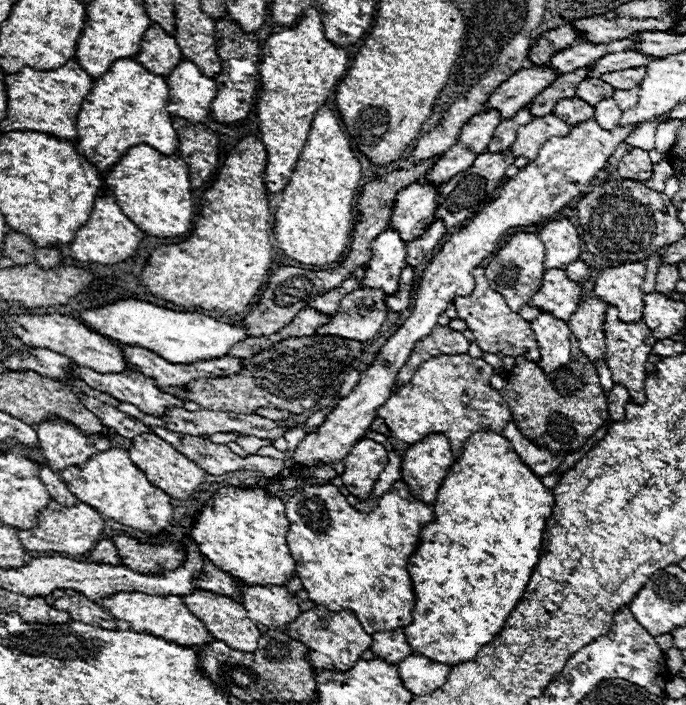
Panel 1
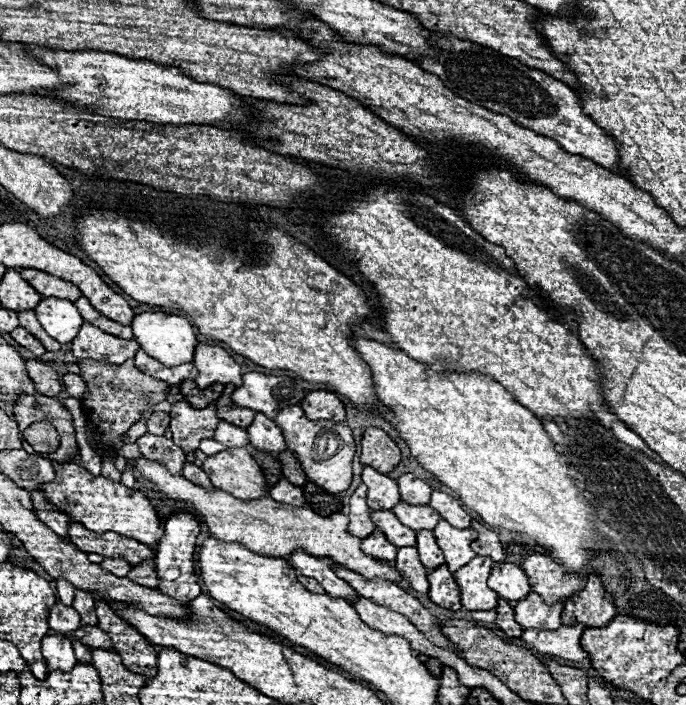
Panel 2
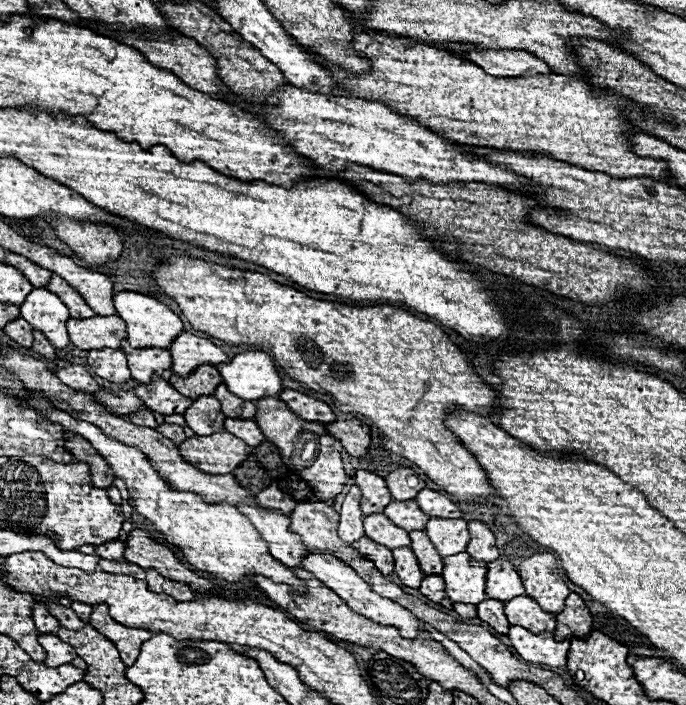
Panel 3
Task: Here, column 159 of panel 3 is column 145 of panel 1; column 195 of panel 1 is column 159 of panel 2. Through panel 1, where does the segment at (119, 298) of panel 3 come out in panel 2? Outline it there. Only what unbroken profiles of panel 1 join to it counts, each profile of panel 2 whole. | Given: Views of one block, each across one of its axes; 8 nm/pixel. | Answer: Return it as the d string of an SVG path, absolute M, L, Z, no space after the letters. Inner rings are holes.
M162 312L136 314L132 320L132 330L134 330L134 340L140 344L140 348L148 352L148 356L160 360L164 366L178 366L190 362L194 356L194 348L198 344L190 322L174 314L162 314Z

